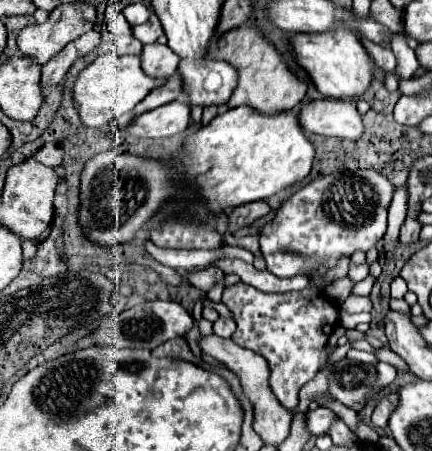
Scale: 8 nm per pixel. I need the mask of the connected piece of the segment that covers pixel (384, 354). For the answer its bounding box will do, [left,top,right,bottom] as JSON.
[374,347,408,371]

